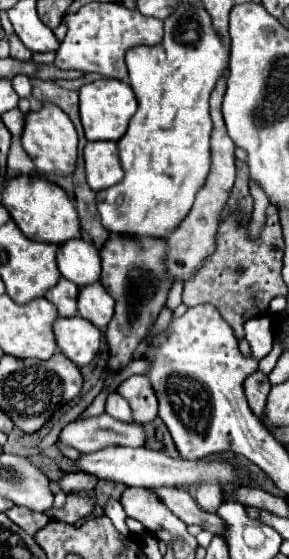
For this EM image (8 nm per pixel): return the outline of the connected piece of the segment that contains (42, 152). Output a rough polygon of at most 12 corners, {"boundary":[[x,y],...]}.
{"boundary":[[56,105],[30,111],[22,147],[40,175],[72,175],[78,135]]}

